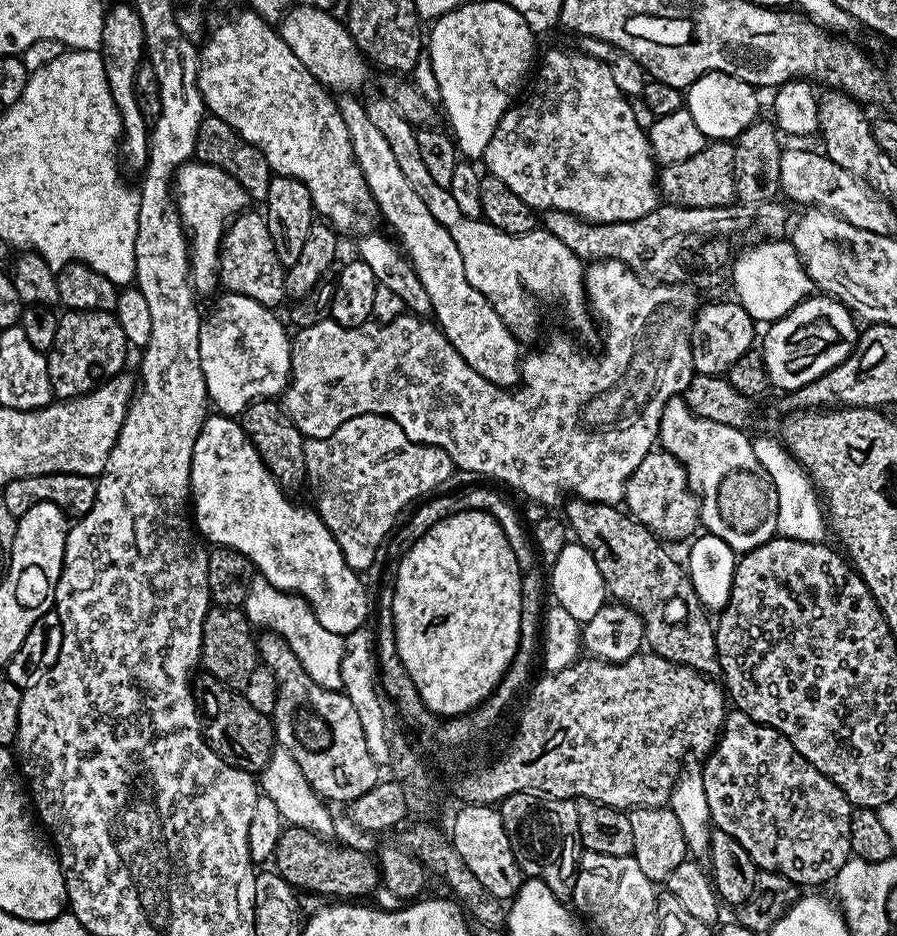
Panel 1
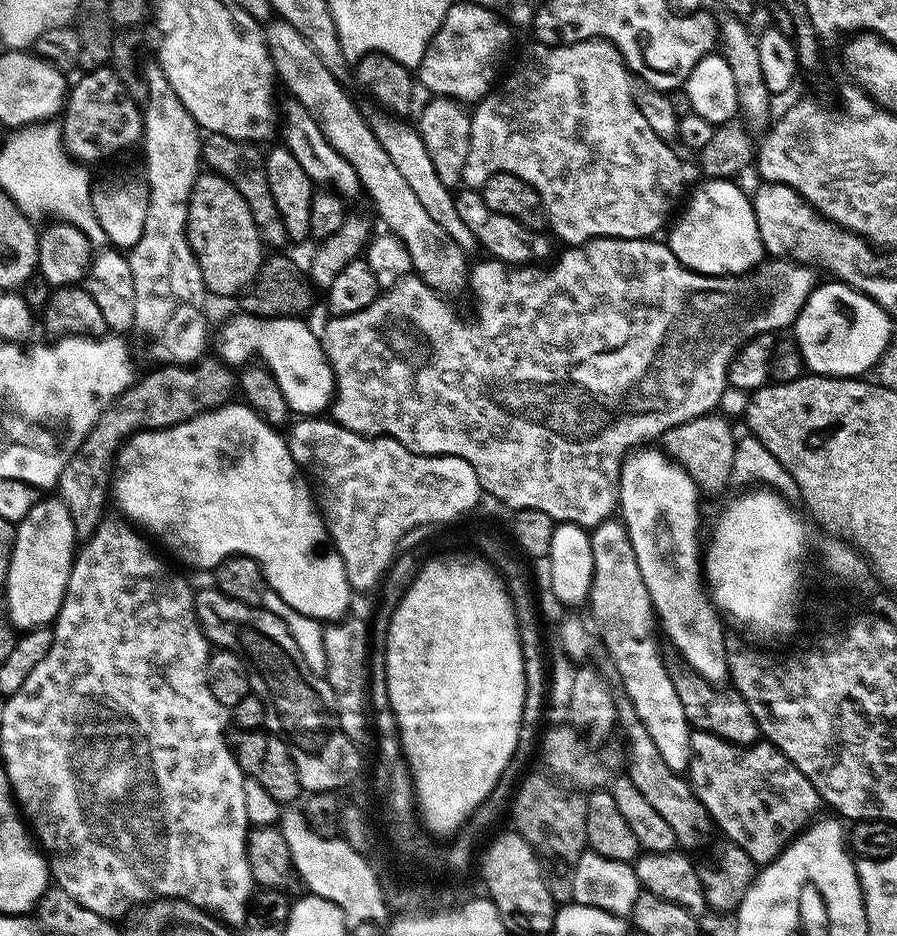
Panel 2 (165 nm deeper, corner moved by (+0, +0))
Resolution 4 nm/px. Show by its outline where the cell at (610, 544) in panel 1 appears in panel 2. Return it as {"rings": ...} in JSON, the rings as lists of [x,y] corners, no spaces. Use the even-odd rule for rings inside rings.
{"rings":[[[680,662],[669,663],[668,673],[672,676],[674,690],[678,690],[678,702],[682,702],[682,710],[693,729],[713,732],[714,735],[721,736],[723,740],[728,740],[732,744],[747,746],[757,743],[761,730],[756,725],[754,714],[750,714],[750,706],[746,706],[739,692],[735,690],[723,692],[725,690],[723,687],[711,684],[706,678],[702,678]]]}

